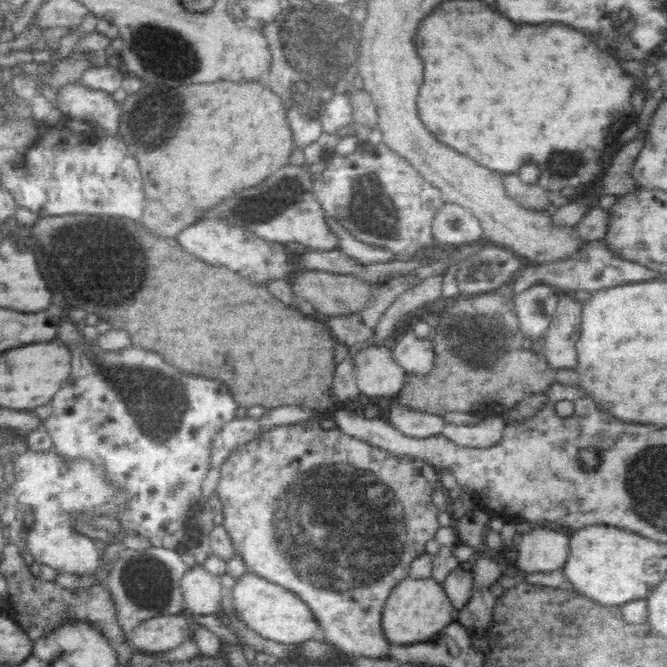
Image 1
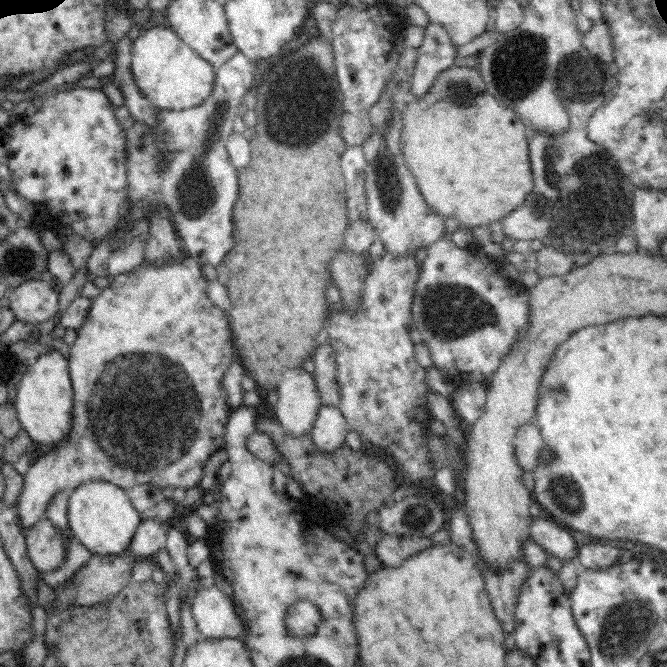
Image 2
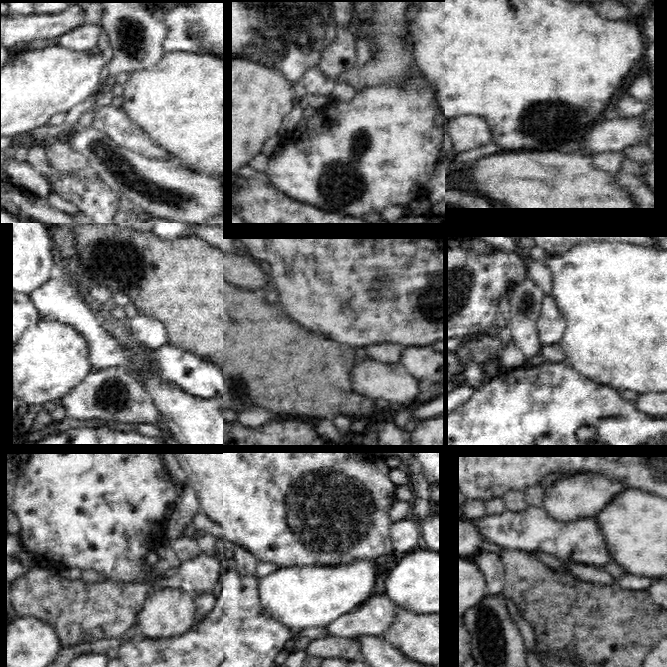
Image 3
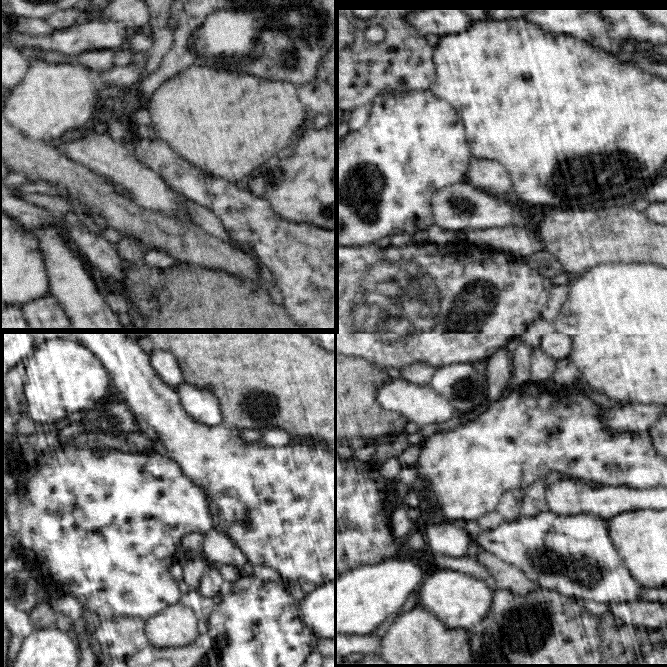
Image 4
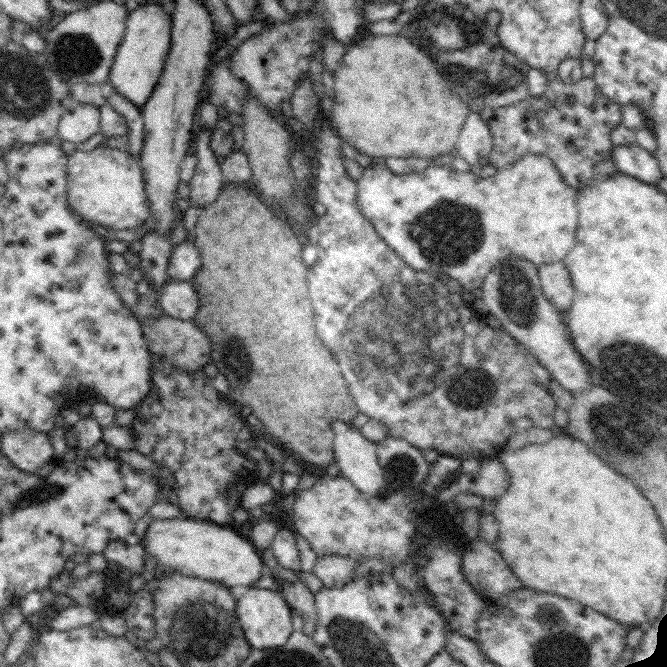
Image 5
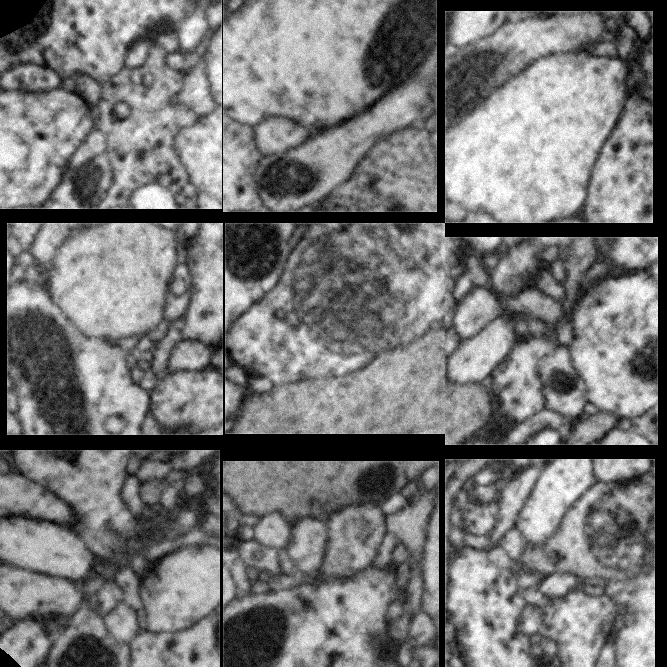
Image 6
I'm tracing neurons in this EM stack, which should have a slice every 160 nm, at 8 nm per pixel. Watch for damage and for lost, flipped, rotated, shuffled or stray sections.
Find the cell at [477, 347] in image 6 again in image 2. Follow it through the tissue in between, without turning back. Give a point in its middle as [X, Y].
[298, 402]

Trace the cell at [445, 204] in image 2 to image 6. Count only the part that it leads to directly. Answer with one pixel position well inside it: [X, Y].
[111, 282]

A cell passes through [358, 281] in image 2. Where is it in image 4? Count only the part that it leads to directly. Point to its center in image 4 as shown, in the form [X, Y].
[185, 242]

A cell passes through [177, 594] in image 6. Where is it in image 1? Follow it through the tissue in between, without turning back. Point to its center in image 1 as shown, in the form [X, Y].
[24, 379]

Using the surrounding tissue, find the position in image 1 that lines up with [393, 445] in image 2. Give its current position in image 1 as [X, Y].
[464, 306]

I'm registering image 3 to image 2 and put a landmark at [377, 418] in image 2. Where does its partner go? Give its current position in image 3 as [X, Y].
[415, 305]

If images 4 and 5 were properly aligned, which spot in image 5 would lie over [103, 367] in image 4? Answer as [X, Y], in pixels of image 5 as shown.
[133, 208]

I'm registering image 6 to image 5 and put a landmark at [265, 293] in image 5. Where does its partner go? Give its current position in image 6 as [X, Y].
[306, 428]

